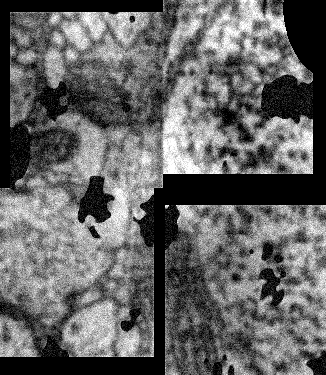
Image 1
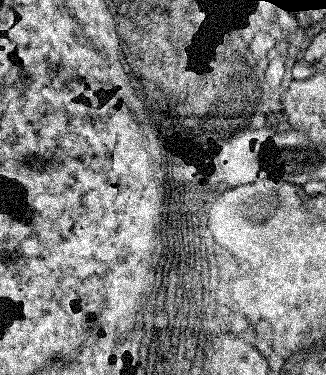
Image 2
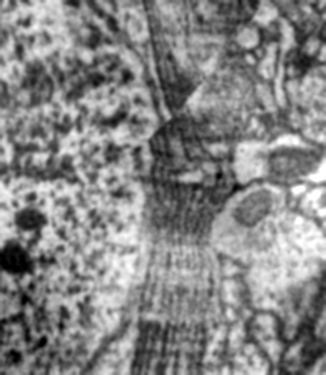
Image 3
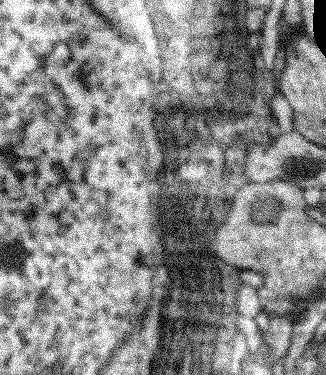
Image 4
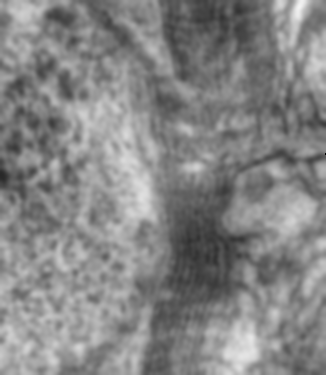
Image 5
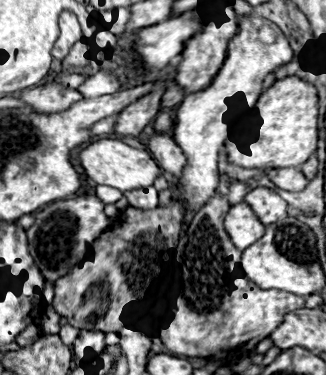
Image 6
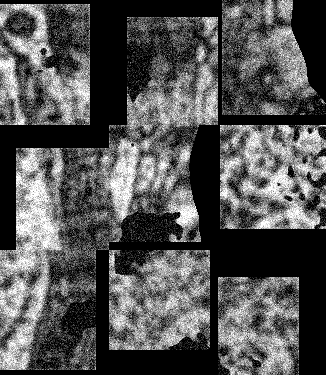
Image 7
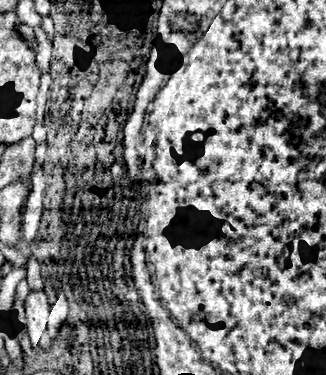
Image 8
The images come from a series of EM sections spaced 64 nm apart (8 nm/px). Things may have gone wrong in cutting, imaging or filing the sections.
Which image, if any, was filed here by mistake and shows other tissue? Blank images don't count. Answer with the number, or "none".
6

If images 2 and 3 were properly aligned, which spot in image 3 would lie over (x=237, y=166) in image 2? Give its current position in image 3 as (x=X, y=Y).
(x=237, y=170)

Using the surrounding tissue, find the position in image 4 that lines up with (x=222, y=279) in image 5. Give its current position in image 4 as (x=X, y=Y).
(x=229, y=308)

